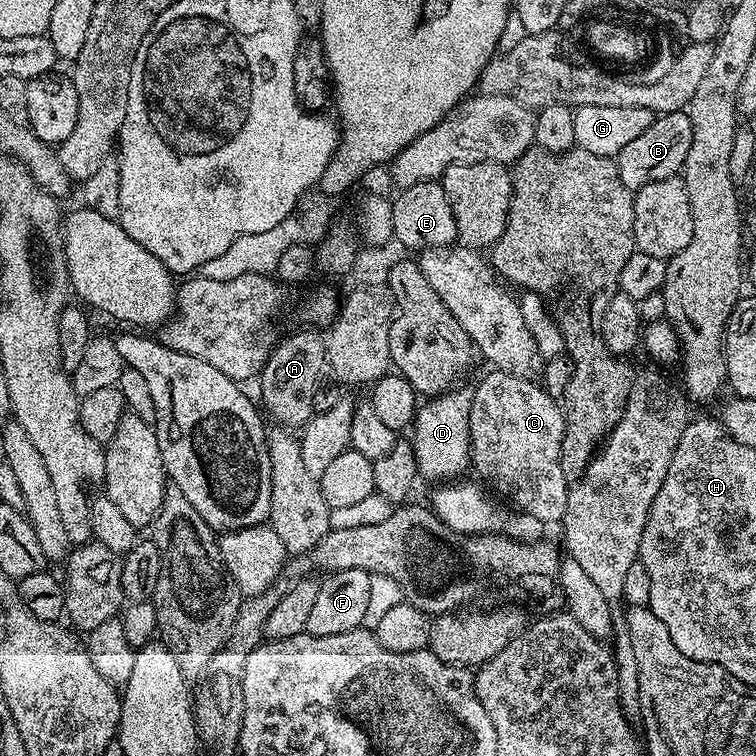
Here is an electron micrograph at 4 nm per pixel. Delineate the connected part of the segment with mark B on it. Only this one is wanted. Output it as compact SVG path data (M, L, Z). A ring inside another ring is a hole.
M687 111L665 112L657 115L650 126L646 126L643 134L632 139L614 158L616 169L622 182L635 194L642 186L650 182L665 180L677 175L686 162L686 154L690 154L690 138L694 138L694 126L690 126Z

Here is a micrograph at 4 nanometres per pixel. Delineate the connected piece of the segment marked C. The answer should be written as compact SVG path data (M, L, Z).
M489 371L489 376L472 388L470 406L470 438L472 439L471 467L481 476L485 485L493 484L509 505L526 514L534 514L544 525L563 521L567 510L570 481L562 470L562 438L564 437L564 410L557 397L548 393L535 379L523 380L514 374Z

